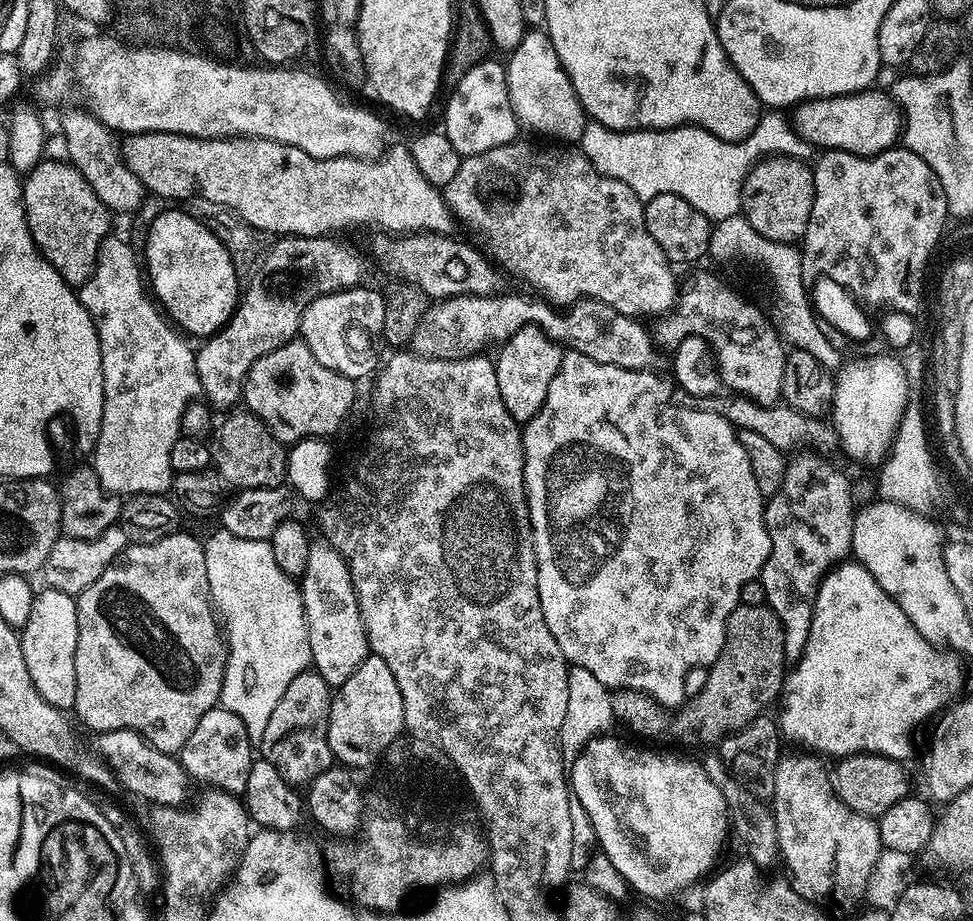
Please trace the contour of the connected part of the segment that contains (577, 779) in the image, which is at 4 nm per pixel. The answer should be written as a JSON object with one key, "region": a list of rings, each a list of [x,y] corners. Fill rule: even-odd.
{"region":[[[601,734],[589,741],[570,766],[570,792],[575,803],[586,810],[596,831],[599,851],[608,856],[614,869],[633,893],[664,900],[688,888],[715,862],[725,834],[728,834],[728,807],[725,796],[699,759],[687,760],[656,748],[639,748],[613,734]]]}

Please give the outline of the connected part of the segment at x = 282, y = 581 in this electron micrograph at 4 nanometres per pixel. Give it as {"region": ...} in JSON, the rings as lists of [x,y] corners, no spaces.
{"region":[[[218,530],[214,535],[203,541],[203,546],[206,554],[206,574],[210,578],[210,594],[212,595],[215,611],[222,621],[223,631],[226,633],[226,647],[228,650],[228,665],[224,667],[224,685],[220,691],[220,704],[226,710],[238,714],[238,718],[242,718],[242,722],[246,726],[246,734],[252,741],[259,742],[262,734],[266,734],[266,726],[270,722],[270,714],[274,714],[274,706],[278,706],[278,701],[281,700],[282,694],[286,694],[286,686],[290,686],[290,682],[294,682],[294,678],[298,678],[300,672],[309,671],[312,663],[308,623],[304,617],[304,593],[301,585],[293,577],[284,573],[278,566],[278,562],[274,562],[274,550],[267,540],[234,538],[234,534]]]}

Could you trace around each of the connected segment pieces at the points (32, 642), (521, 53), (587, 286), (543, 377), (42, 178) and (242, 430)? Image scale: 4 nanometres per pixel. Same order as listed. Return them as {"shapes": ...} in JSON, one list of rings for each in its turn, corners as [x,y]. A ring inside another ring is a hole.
{"shapes":[[[[47,586],[41,589],[36,592],[30,618],[26,618],[26,626],[19,633],[22,658],[26,658],[26,670],[38,694],[50,706],[72,710],[78,694],[78,682],[74,682],[74,650],[78,646],[76,597]]],[[[525,31],[522,42],[511,49],[508,69],[508,93],[517,120],[523,127],[533,128],[540,136],[579,137],[582,131],[580,99],[572,91],[572,83],[566,79],[564,68],[556,59],[556,51],[547,31]]],[[[520,143],[503,144],[494,150],[486,150],[482,154],[463,157],[458,166],[458,174],[454,174],[454,179],[442,190],[443,198],[451,208],[453,215],[459,221],[461,219],[477,228],[482,235],[488,236],[489,242],[492,243],[493,253],[491,252],[491,255],[498,261],[499,267],[505,273],[513,272],[520,279],[534,284],[542,292],[540,294],[547,297],[556,306],[571,306],[577,300],[585,299],[606,302],[606,306],[614,306],[614,310],[618,310],[618,314],[637,318],[645,318],[644,316],[660,318],[672,312],[678,303],[676,276],[672,273],[675,271],[673,265],[669,264],[666,254],[662,254],[658,242],[654,242],[654,238],[650,238],[650,230],[646,230],[645,201],[640,200],[638,194],[634,194],[634,190],[630,190],[630,186],[626,186],[626,182],[618,182],[618,178],[602,175],[579,150],[563,152],[560,148],[535,148],[532,144]]],[[[537,324],[522,326],[508,340],[503,341],[500,357],[494,363],[498,374],[498,394],[502,394],[502,402],[506,402],[506,410],[510,410],[517,422],[533,420],[542,410],[542,402],[546,402],[546,394],[550,390],[550,382],[554,382],[554,374],[562,366],[565,349],[557,341],[552,340]]],[[[45,158],[23,177],[24,209],[38,250],[67,284],[79,286],[94,274],[98,250],[110,235],[108,227],[113,217],[98,194],[90,190],[90,182],[82,178],[80,171],[72,163],[61,160]]],[[[232,410],[227,413],[224,421],[217,423],[214,435],[210,440],[212,450],[211,467],[222,474],[225,485],[232,490],[243,490],[245,488],[278,488],[285,483],[288,475],[288,454],[285,445],[264,424],[259,416],[247,410]]]]}

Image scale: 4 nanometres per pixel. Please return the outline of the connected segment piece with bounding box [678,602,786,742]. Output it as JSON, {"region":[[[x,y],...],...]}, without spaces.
{"region":[[[741,602],[736,605],[726,622],[722,650],[707,669],[708,677],[700,693],[679,709],[681,722],[704,740],[716,742],[729,732],[737,732],[749,720],[761,715],[767,709],[764,707],[779,697],[784,686],[784,631],[778,614],[774,614],[767,603],[759,603]]]}

